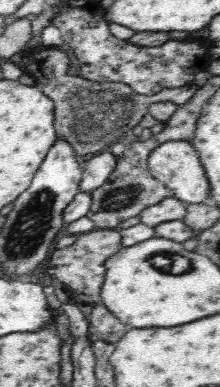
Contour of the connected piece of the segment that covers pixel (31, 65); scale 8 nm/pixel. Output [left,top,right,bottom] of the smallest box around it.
[25,47,200,155]

